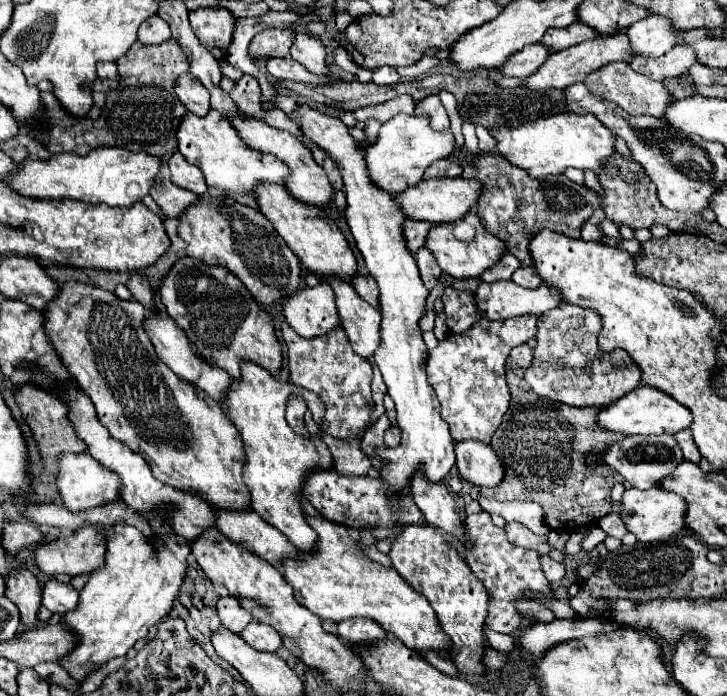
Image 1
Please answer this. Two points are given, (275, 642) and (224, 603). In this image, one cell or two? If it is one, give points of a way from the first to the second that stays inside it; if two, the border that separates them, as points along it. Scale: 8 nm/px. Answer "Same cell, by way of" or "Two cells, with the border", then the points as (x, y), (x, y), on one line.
Two cells, with the border (241, 635), (243, 633), (243, 630), (245, 630), (245, 628), (247, 628), (247, 626), (253, 620)

